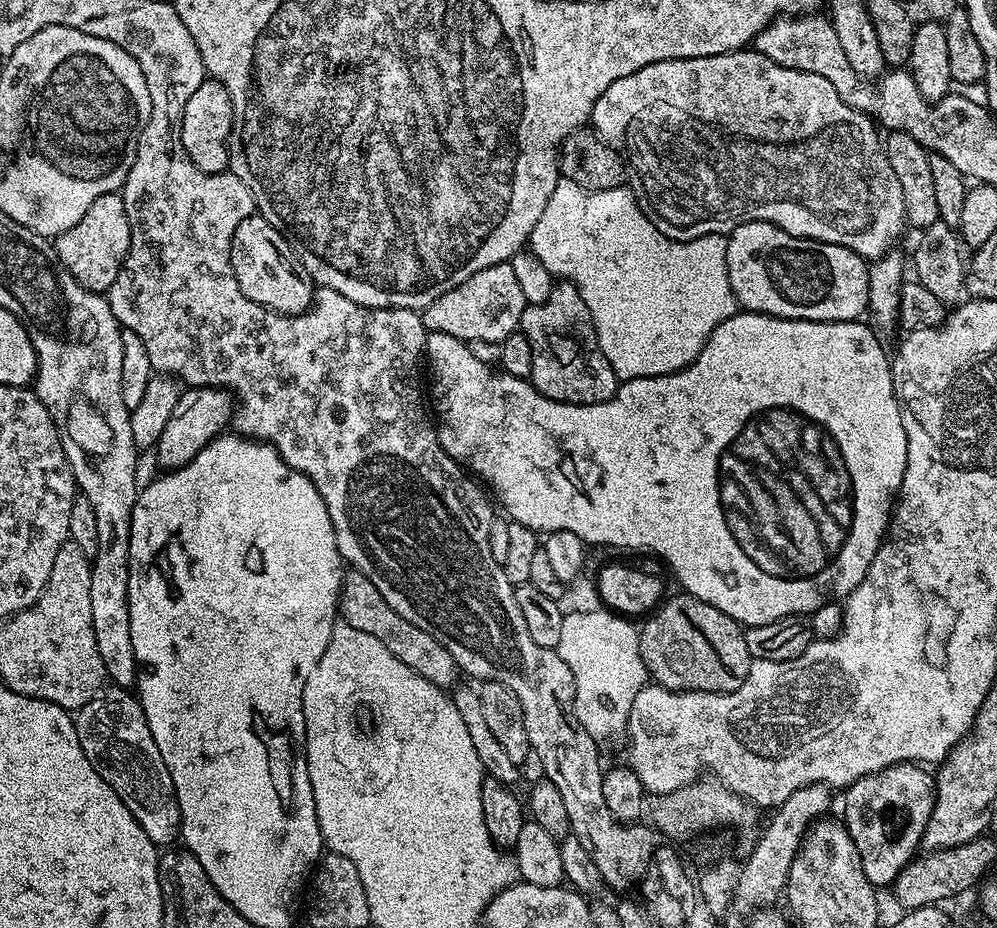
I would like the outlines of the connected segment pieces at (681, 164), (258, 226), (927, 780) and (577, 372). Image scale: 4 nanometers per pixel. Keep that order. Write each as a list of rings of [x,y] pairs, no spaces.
[[[755,50],[727,52],[702,58],[663,60],[650,66],[642,66],[642,70],[634,70],[634,74],[626,74],[626,78],[610,82],[606,94],[602,94],[598,102],[594,102],[590,124],[615,152],[623,155],[627,167],[636,171],[636,176],[640,179],[638,192],[643,203],[650,209],[654,226],[671,240],[693,240],[710,234],[723,236],[738,226],[755,220],[770,222],[796,236],[803,236],[809,231],[807,228],[812,224],[812,216],[816,216],[816,229],[810,232],[811,239],[846,246],[846,250],[871,262],[889,251],[895,245],[892,243],[906,229],[906,202],[902,202],[902,186],[894,175],[894,166],[890,166],[890,158],[886,158],[882,132],[875,119],[865,112],[854,110],[854,106],[846,106],[846,102],[838,98],[838,90],[834,90],[834,86],[830,86],[830,82],[826,82],[822,74],[787,68]]]
[[[253,214],[242,218],[242,222],[238,222],[238,230],[234,230],[234,238],[230,246],[230,262],[234,266],[234,278],[238,278],[238,286],[242,290],[242,294],[246,294],[246,298],[250,298],[254,302],[258,302],[263,308],[270,308],[273,312],[279,312],[281,316],[297,316],[299,312],[307,312],[314,304],[314,281],[308,275],[308,271],[302,266],[302,262],[296,256],[296,249],[290,243],[289,237],[284,236],[274,226],[270,226],[270,222],[266,222],[264,217],[259,214]]]
[[[916,762],[895,764],[855,780],[843,796],[842,823],[858,848],[866,878],[875,886],[891,885],[901,867],[917,855],[926,823],[933,813],[936,801],[933,773]]]
[[[553,283],[550,298],[525,307],[519,331],[526,334],[534,354],[534,370],[530,377],[543,396],[563,404],[597,404],[616,393],[618,381],[606,354],[598,346],[592,311],[573,284]]]

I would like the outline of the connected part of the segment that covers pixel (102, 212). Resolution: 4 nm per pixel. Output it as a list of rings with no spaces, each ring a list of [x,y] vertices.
[[[120,192],[102,194],[86,214],[82,214],[79,222],[74,222],[70,230],[55,237],[56,257],[83,288],[101,294],[107,293],[108,287],[118,278],[118,270],[126,262],[126,254],[130,250],[130,222],[126,218],[124,197]]]

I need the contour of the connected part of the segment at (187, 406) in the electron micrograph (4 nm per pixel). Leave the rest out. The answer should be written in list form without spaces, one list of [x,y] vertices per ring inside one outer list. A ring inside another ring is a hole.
[[[185,387],[154,447],[161,469],[171,470],[189,464],[207,444],[231,425],[233,411],[234,397],[227,388]]]

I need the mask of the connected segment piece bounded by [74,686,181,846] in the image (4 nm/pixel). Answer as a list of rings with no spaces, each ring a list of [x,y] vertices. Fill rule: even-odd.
[[[105,686],[90,702],[75,713],[78,742],[90,758],[90,766],[122,798],[126,810],[146,830],[146,838],[158,846],[172,846],[181,839],[180,807],[162,754],[158,754],[158,742],[150,734],[146,714],[139,699],[127,688]],[[132,695],[132,696],[131,696]],[[168,844],[168,845],[164,845]]]

